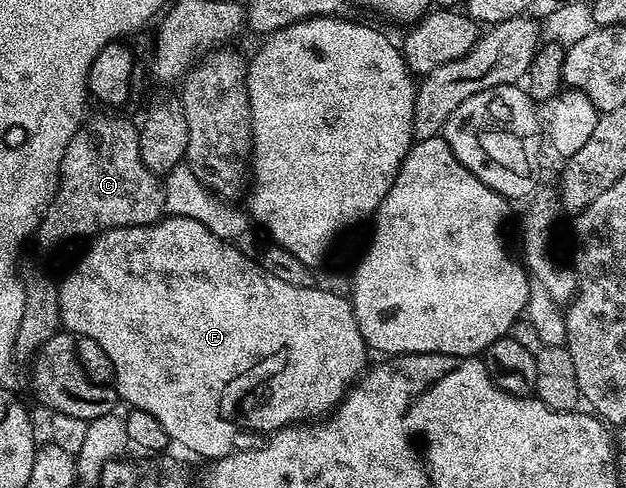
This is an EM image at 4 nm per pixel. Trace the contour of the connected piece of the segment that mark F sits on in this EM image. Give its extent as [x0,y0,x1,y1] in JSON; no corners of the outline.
[58,215,367,460]

